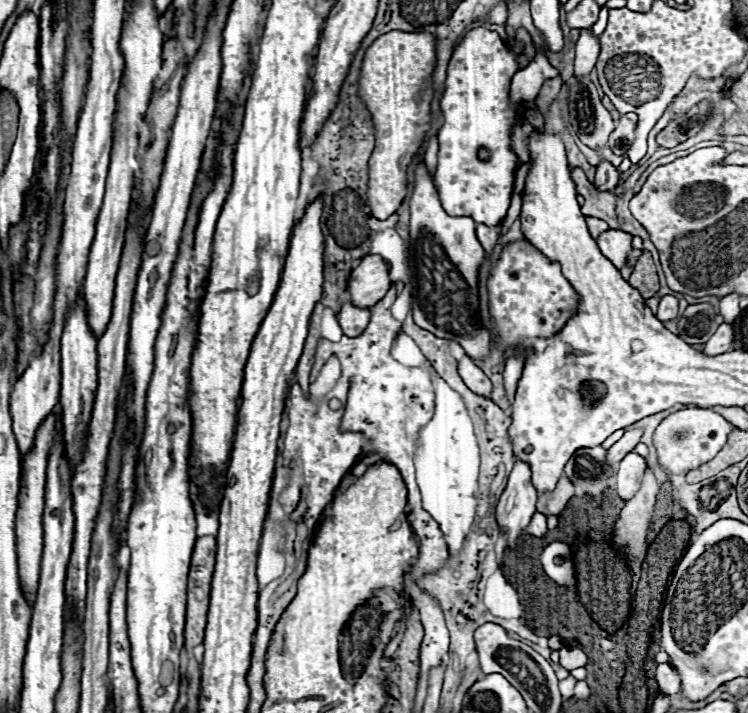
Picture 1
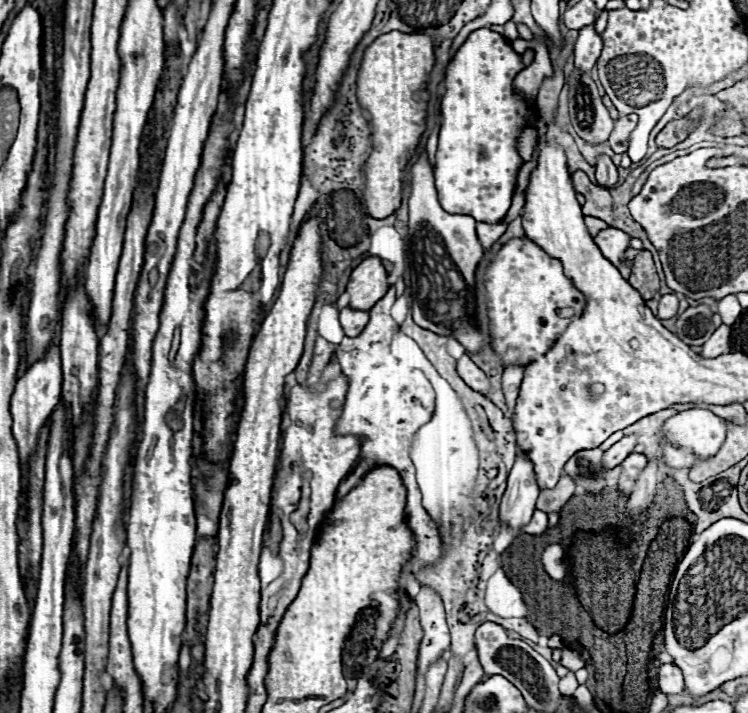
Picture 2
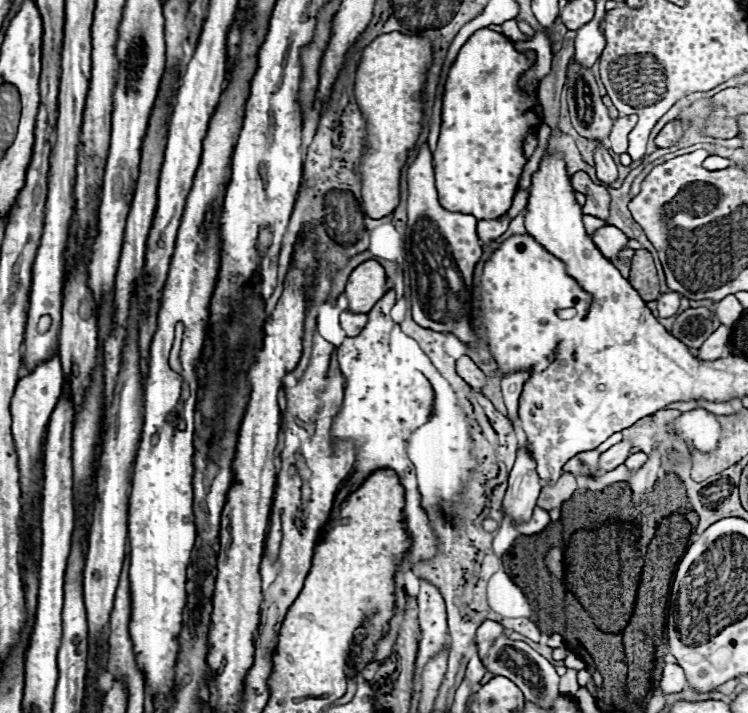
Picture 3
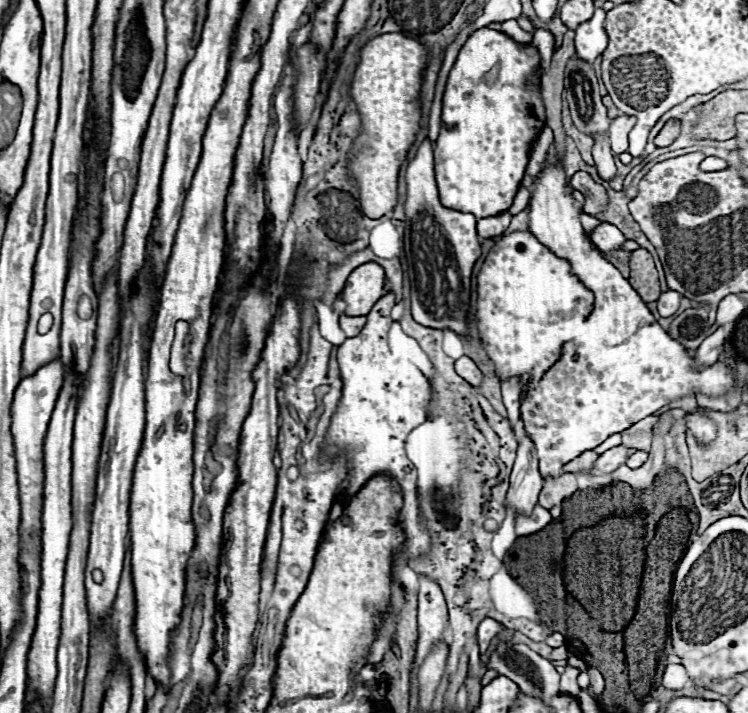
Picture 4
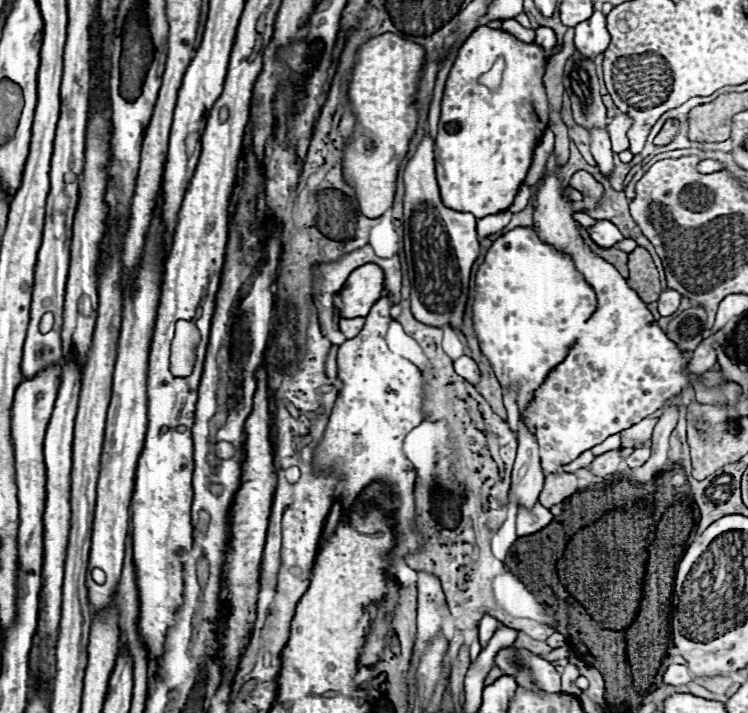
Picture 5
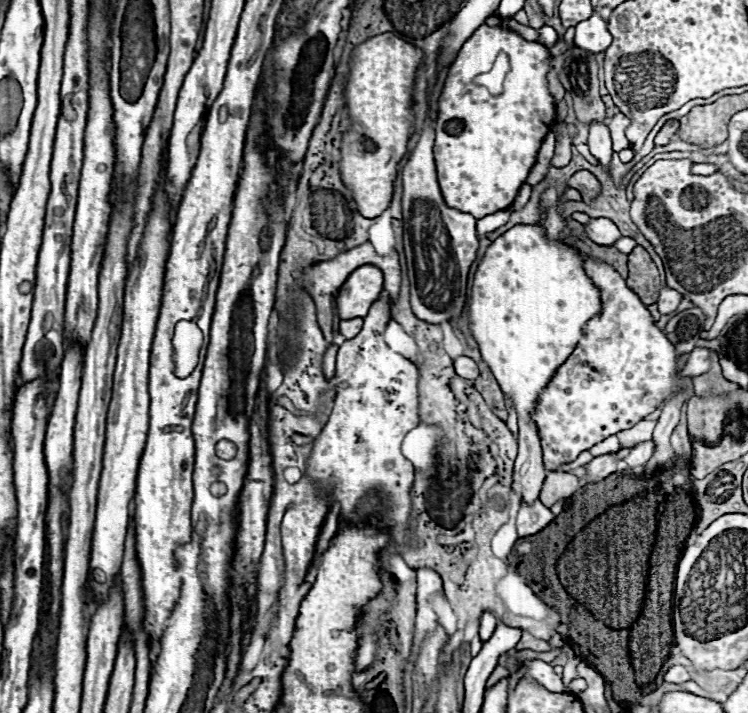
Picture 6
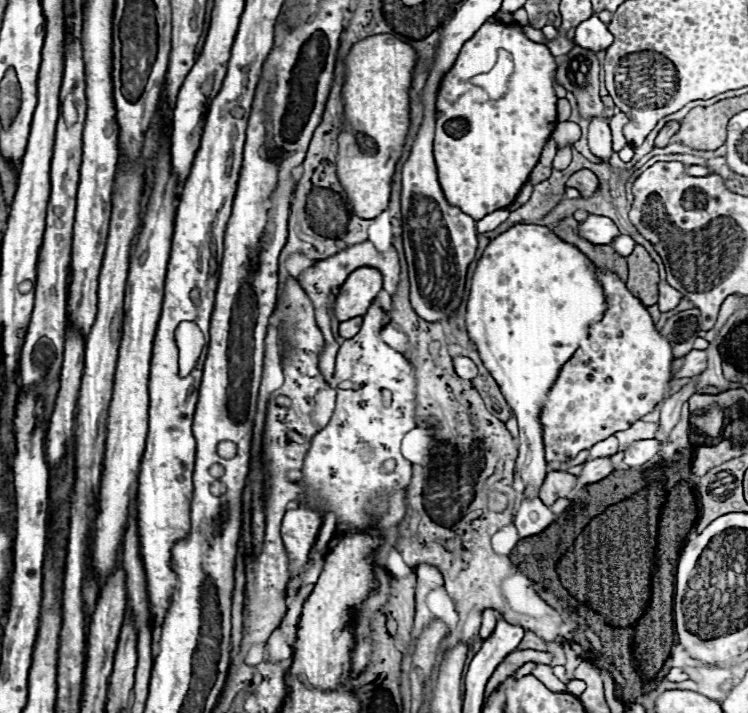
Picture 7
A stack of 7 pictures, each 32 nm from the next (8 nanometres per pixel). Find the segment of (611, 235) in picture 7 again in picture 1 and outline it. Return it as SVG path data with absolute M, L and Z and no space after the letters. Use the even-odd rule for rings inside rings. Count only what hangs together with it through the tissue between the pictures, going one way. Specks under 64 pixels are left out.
M604 230L598 238L596 238L602 254L616 266L622 268L626 264L628 252L632 250L632 236L622 232L622 230Z

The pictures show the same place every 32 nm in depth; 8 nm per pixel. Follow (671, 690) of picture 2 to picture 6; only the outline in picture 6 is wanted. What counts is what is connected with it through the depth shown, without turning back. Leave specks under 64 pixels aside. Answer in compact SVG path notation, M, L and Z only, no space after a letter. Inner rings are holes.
M672 666L672 668L666 672L664 680L666 680L666 682L672 682L672 684L682 684L682 682L690 680L690 674L686 672L684 666Z

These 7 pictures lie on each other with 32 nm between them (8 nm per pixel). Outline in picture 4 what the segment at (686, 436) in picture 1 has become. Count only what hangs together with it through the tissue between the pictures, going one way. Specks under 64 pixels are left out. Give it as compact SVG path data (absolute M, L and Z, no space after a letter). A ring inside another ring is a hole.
M686 414L684 424L700 442L712 442L716 438L714 422L704 414Z

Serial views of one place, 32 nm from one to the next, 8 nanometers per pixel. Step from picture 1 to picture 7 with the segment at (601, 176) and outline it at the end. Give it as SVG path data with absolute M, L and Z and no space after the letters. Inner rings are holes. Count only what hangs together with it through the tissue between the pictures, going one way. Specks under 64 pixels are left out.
M594 118L590 120L588 128L588 146L592 154L602 158L604 162L610 160L612 154L612 140L610 140L610 126L606 118Z

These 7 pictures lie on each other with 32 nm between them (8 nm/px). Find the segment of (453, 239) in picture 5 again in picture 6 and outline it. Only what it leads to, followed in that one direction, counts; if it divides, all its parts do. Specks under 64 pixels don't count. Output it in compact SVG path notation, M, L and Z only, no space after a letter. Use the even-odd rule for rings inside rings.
M428 108L428 116L426 116L426 122L424 122L424 128L420 132L420 140L414 148L414 152L410 154L408 162L404 164L402 168L402 182L404 182L404 194L402 194L402 212L404 212L404 252L406 252L406 262L408 262L408 268L410 268L410 302L412 302L412 310L414 314L428 322L428 324L442 324L442 322L448 322L448 320L456 320L462 312L462 306L464 306L464 300L466 300L466 280L468 280L468 270L470 270L470 264L476 260L476 252L478 252L478 236L476 236L476 220L470 216L470 214L464 214L456 208L450 208L446 206L444 198L442 198L442 192L440 192L440 186L438 186L438 180L436 180L436 166L434 166L434 156L432 156L432 144L434 144L434 128L432 128L432 118L430 118L430 108Z

